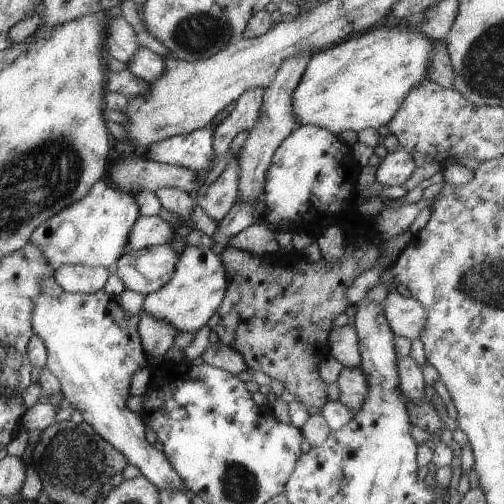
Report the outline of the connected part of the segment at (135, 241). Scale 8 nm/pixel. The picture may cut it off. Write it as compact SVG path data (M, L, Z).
M158 215L138 217L138 220L131 226L127 238L128 251L139 251L172 243L172 236L176 234L176 229L170 225L172 224L162 220Z

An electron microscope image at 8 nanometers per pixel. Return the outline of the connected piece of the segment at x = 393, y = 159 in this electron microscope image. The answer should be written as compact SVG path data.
M398 148L374 164L376 167L375 181L385 187L403 185L417 169L415 160L404 149Z

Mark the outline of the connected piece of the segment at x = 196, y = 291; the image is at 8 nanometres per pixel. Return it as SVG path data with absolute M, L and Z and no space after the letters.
M186 246L180 254L171 279L160 290L145 296L142 312L167 322L178 333L196 333L222 304L228 279L221 255L214 250Z

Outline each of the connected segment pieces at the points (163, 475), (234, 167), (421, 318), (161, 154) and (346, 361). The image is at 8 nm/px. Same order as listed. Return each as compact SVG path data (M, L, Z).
M100 289L94 294L69 293L64 291L57 297L47 293L40 293L34 299L31 323L33 334L38 336L46 347L48 356L45 366L61 382L61 392L70 402L73 410L83 414L83 420L102 437L106 442L115 446L126 458L140 470L156 488L161 490L184 489L185 484L179 474L172 468L166 455L151 445L145 437L147 426L142 416L129 409L128 403L132 401L130 394L130 379L135 372L146 368L148 360L137 329L139 314L129 315L120 306L114 295L109 295Z
M236 155L216 181L206 183L197 190L194 194L196 204L219 223L239 200L238 183L239 164Z
M390 290L381 303L392 332L396 336L404 336L411 341L420 339L425 329L427 310L414 298L407 299L396 290Z
M210 124L204 128L184 133L181 135L176 135L150 145L150 148L144 148L142 151L144 156L148 159L159 163L166 163L169 165L176 165L179 167L184 167L193 171L198 172L199 170L204 170L210 167L210 163L214 160L214 125Z
M352 324L334 327L328 337L328 346L330 356L345 367L352 368L360 364L359 340Z

